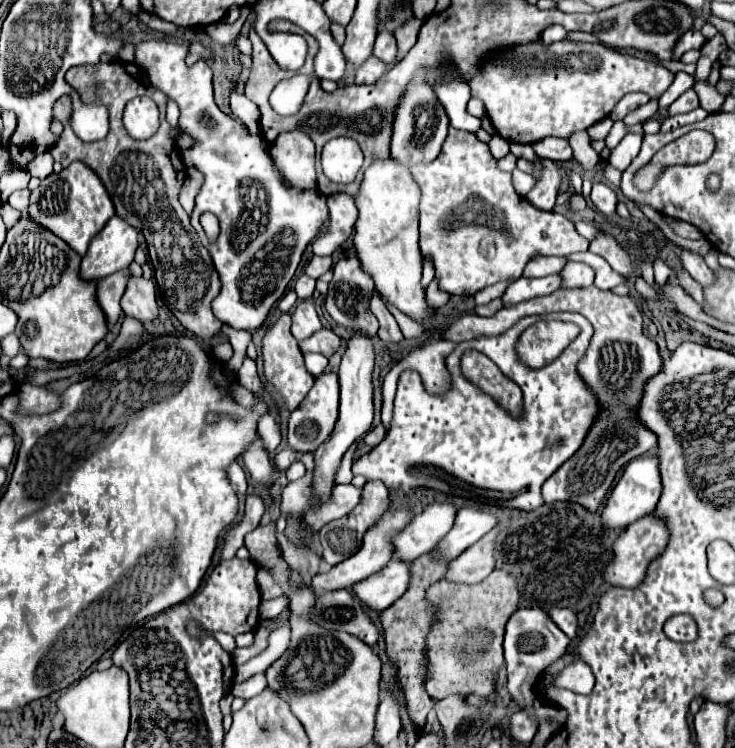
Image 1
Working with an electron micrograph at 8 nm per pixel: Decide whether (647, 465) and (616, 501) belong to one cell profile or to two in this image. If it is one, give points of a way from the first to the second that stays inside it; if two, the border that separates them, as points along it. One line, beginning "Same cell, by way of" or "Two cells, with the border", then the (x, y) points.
Same cell, by way of (629, 481)

